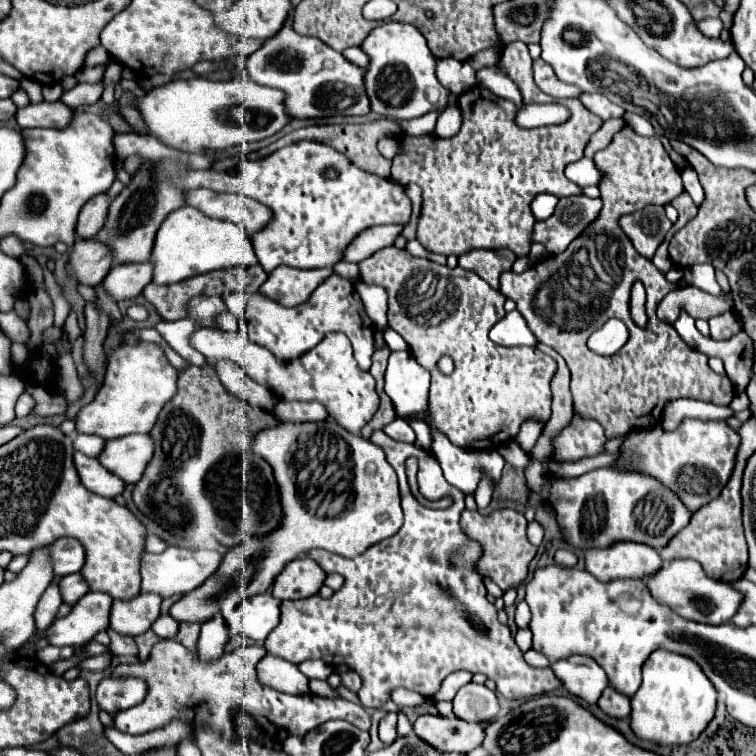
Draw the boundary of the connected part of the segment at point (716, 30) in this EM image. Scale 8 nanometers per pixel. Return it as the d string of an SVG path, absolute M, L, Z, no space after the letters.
M703 19L703 21L697 23L697 27L707 37L719 37L721 31L723 31L723 21L721 19Z

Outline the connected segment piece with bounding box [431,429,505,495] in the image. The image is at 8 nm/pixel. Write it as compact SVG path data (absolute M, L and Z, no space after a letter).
M433 429L433 455L437 457L445 479L461 489L465 495L475 495L479 481L489 479L493 489L499 487L505 459L499 451L475 451L455 447L449 439L445 439L439 431Z

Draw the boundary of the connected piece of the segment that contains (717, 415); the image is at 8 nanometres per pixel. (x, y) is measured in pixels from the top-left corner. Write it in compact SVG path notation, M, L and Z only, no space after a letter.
M680 398L670 401L663 410L662 427L672 431L683 419L696 418L707 421L721 421L731 417L733 411L729 407L717 407L709 403L690 398Z

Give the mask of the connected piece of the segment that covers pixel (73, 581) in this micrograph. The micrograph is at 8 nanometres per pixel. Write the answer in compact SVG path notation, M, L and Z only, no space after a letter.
M71 573L71 575L61 577L59 591L61 591L63 603L73 605L73 603L77 603L77 599L81 599L89 591L89 587L87 587L85 579L79 573Z

